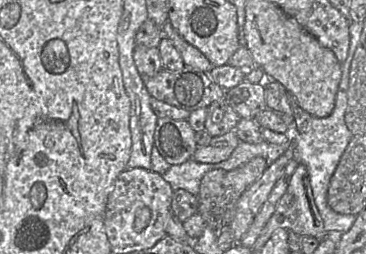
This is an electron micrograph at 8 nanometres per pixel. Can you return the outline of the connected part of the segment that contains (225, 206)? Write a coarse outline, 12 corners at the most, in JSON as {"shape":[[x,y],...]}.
{"shape":[[255,157],[203,176],[198,213],[217,233],[229,229],[240,197],[268,163]]}

